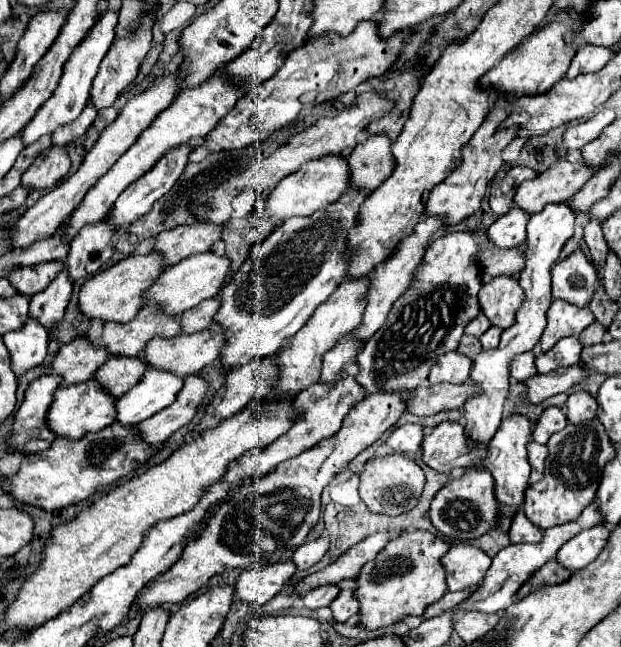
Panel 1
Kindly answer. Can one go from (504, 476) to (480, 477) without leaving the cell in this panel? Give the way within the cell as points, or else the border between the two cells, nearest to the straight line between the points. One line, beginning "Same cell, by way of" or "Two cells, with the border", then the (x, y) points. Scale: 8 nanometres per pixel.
Two cells, with the border (485, 467), (489, 469), (491, 475), (493, 475), (493, 479), (495, 479), (495, 493), (497, 499), (502, 503), (501, 517), (503, 518)

